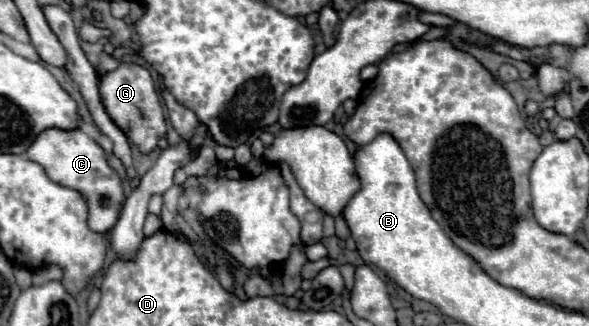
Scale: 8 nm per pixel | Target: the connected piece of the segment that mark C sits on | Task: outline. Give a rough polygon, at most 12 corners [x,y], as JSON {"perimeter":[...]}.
{"perimeter":[[44,130],[26,156],[86,196],[88,224],[108,232],[124,182],[82,130]]}

